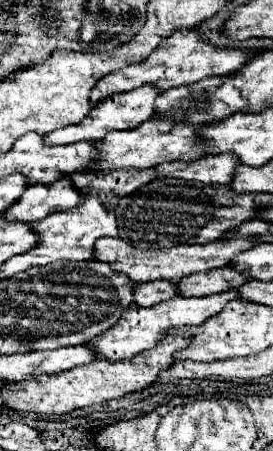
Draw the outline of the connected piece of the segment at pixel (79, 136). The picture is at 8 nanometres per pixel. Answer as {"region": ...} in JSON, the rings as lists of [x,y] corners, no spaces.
{"region":[[[147,85],[147,87],[139,87],[139,89],[133,89],[129,93],[117,93],[117,95],[111,95],[107,99],[103,99],[101,103],[97,103],[91,113],[77,125],[69,125],[69,127],[61,127],[59,131],[53,131],[53,133],[47,133],[45,139],[47,143],[51,145],[71,145],[71,143],[79,143],[79,141],[101,141],[105,137],[105,133],[109,131],[123,131],[123,129],[135,129],[137,125],[149,121],[153,117],[153,103],[155,103],[155,97],[159,95],[161,91]]]}

